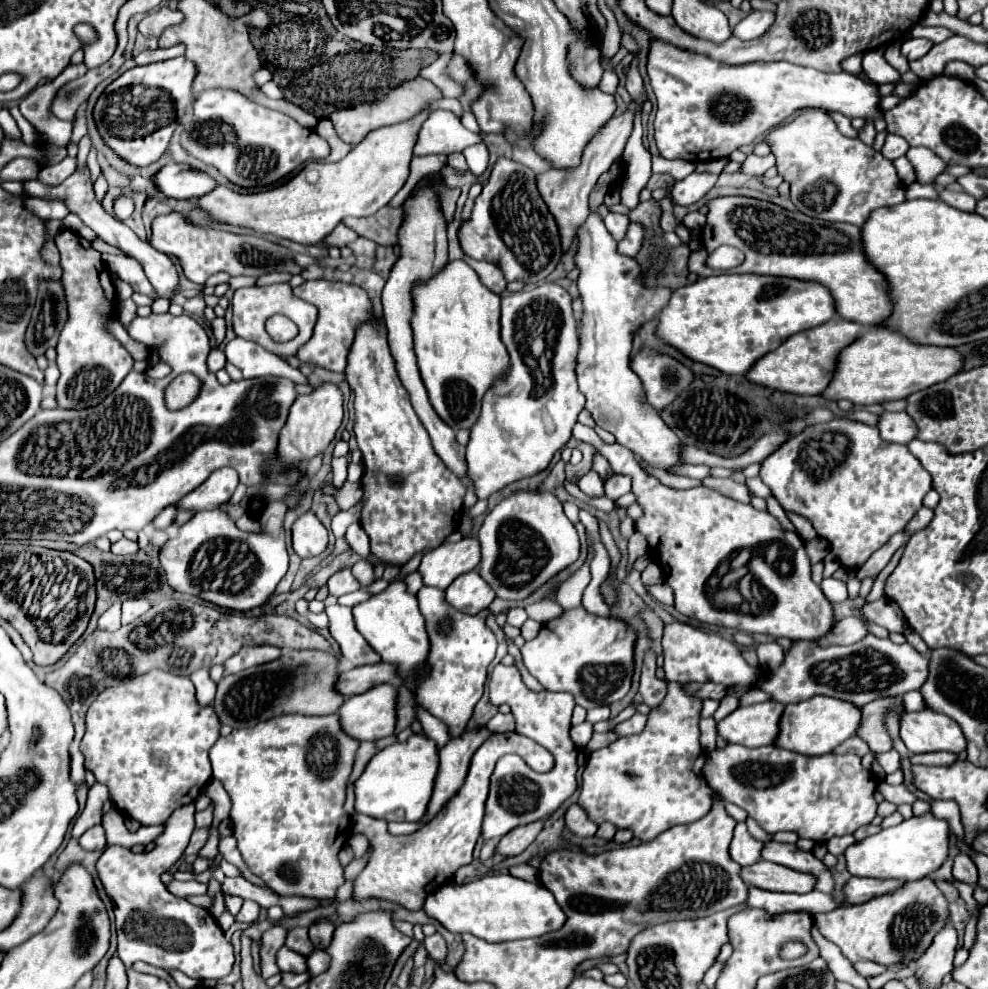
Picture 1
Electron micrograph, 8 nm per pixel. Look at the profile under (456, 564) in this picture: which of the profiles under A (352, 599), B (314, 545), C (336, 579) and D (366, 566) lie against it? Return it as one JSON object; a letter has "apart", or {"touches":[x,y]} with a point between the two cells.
{"A":"apart","B":"apart","C":"apart","D":"apart"}

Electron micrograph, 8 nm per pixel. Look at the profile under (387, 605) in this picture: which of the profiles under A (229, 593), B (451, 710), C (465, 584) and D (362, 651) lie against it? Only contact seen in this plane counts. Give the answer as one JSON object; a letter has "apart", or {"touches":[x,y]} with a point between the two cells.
{"A":"apart","B":{"touches":[424,627]},"C":"apart","D":{"touches":[363,636]}}

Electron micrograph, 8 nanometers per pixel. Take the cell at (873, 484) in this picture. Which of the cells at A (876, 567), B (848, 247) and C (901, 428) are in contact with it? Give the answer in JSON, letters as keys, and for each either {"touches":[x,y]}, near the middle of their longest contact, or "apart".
{"A":{"touches":[880,547]},"B":"apart","C":{"touches":[885,440]}}

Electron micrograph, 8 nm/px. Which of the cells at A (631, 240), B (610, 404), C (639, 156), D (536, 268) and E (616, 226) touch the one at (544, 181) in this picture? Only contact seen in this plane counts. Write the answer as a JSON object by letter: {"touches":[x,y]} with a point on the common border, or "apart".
{"A":"apart","B":{"touches":[588,215]},"C":{"touches":[632,130]},"D":{"touches":[549,211]},"E":"apart"}

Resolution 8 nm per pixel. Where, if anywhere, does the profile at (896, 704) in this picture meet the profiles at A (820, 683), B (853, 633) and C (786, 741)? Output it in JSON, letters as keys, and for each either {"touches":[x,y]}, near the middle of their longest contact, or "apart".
{"A":{"touches":[881,698]},"B":"apart","C":{"touches":[860,720]}}

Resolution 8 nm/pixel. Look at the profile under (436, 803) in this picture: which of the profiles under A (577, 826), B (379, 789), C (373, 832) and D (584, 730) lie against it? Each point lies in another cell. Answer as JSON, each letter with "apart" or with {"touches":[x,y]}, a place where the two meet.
{"A":"apart","B":{"touches":[433,785]},"C":{"touches":[462,783]},"D":"apart"}

